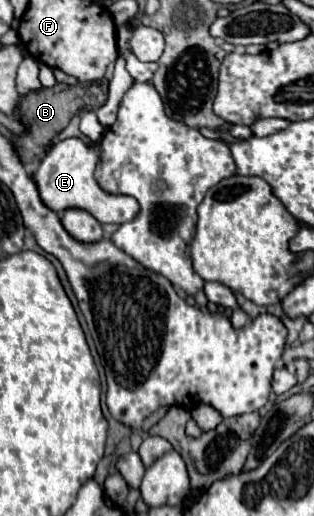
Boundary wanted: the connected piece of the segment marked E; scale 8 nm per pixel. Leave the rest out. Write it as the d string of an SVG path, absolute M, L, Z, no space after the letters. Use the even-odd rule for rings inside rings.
M65 138L53 142L47 148L37 170L31 174L33 182L37 184L41 202L53 212L65 212L71 208L85 210L101 224L105 222L123 224L127 220L133 220L135 212L139 212L139 204L135 204L135 198L131 196L111 196L103 192L93 178L97 162L99 162L99 148L89 142L83 142L79 138Z

